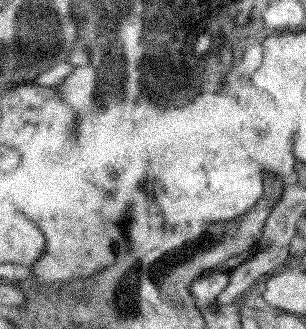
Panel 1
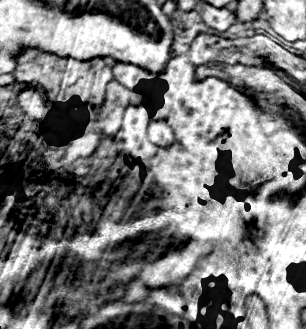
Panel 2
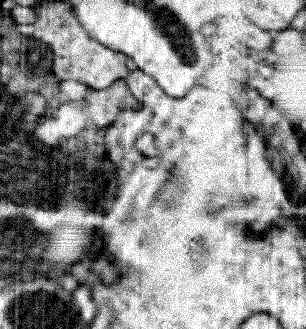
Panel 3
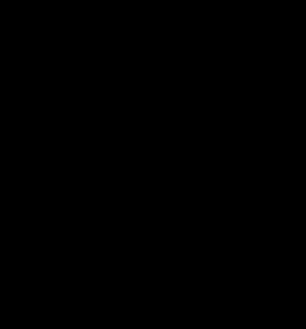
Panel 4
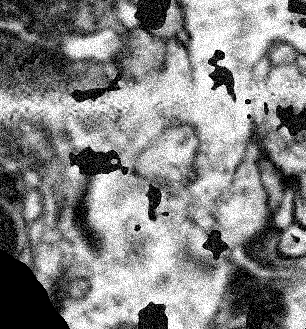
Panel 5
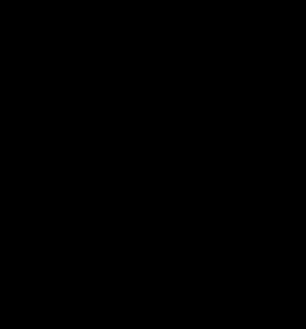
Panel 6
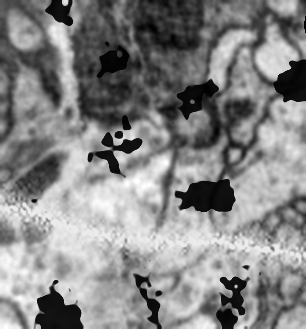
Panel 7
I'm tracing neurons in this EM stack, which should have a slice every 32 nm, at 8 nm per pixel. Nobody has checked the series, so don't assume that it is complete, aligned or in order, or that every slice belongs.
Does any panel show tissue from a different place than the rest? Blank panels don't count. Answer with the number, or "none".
none

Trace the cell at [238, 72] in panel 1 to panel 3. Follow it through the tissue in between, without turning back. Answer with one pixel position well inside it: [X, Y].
[73, 88]

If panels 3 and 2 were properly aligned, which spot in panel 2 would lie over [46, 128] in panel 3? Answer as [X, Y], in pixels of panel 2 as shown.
[63, 158]

